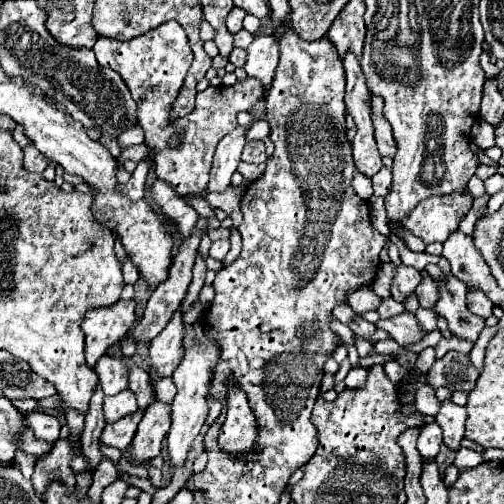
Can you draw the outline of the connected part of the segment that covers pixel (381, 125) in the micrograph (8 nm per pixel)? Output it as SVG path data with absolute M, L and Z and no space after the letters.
M372 115L372 123L376 129L376 143L378 143L378 151L382 157L394 157L394 135L390 133L390 123L384 117L374 117Z

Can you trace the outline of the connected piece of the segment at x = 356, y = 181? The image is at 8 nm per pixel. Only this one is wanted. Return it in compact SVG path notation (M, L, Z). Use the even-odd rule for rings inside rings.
M356 173L354 179L352 179L352 187L354 187L354 191L356 191L356 195L360 199L368 201L372 197L372 181L370 181L370 177L366 177L362 173Z

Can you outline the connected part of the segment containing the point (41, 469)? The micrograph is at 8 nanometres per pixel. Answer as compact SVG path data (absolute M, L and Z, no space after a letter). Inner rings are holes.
M72 435L72 437L66 437L66 439L58 439L52 445L50 453L46 453L46 457L42 457L36 463L36 471L32 475L32 483L34 483L34 489L36 489L38 497L42 497L48 481L52 481L56 475L62 477L62 481L68 487L76 485L76 471L70 467L70 463L78 455L78 441L80 441L78 435Z

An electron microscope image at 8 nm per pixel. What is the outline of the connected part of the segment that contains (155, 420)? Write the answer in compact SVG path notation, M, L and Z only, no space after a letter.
M154 401L146 411L138 425L138 431L132 441L130 455L136 459L136 463L154 459L160 453L162 439L166 437L170 429L170 405L164 401Z

